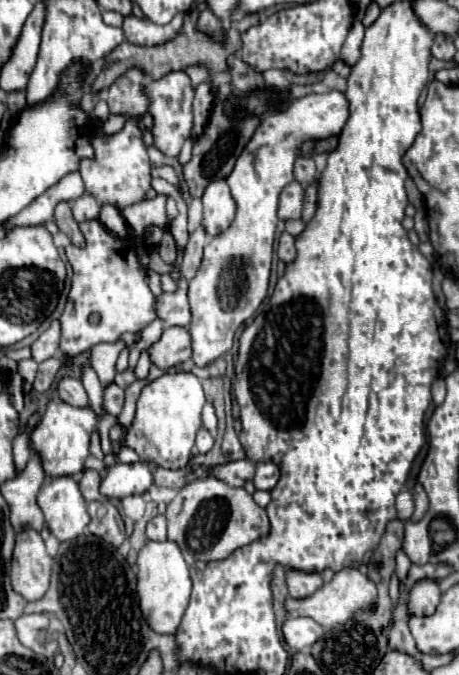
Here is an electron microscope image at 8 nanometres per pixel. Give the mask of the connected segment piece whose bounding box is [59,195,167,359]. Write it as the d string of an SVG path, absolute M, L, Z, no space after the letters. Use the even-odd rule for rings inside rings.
M159 195L151 201L139 201L131 207L123 209L123 217L129 223L133 235L131 239L119 239L111 231L105 229L105 225L97 219L89 219L79 223L79 229L87 241L87 247L77 253L77 247L65 247L67 261L73 267L71 277L71 291L63 309L63 315L59 319L61 323L61 357L75 357L83 351L87 351L91 345L101 341L117 341L123 333L141 333L147 325L151 325L157 319L155 313L155 295L151 293L147 285L147 271L141 265L139 249L145 247L145 237L151 227L167 227L165 217L165 201L167 195ZM99 313L101 323L97 327L91 327L89 315Z

